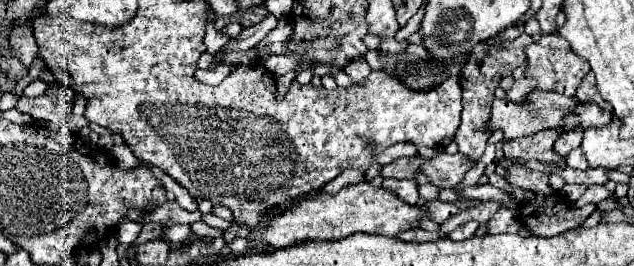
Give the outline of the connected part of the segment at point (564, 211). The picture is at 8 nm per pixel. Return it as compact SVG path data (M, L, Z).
M522 165L510 166L506 168L506 182L510 182L513 187L534 192L534 198L520 208L520 217L524 226L527 227L531 234L540 237L552 237L562 232L574 228L580 228L584 220L596 210L596 204L586 204L582 208L576 208L564 198L560 192L556 192L548 181L548 174L530 170Z

